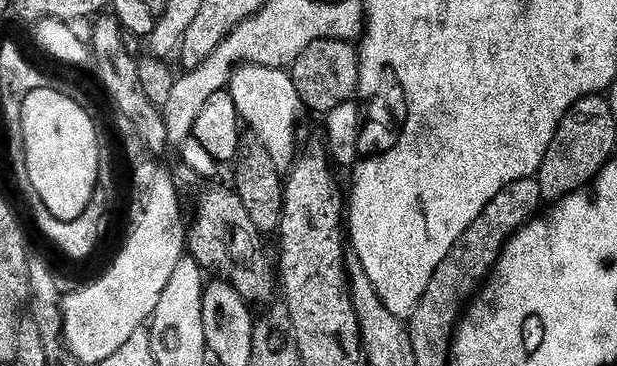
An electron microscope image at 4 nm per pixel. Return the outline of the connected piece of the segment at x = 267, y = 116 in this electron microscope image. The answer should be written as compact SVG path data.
M241 65L232 72L226 88L234 101L234 109L243 126L256 134L264 151L281 169L287 168L297 158L296 114L302 104L294 89L291 74L279 67L253 67Z

